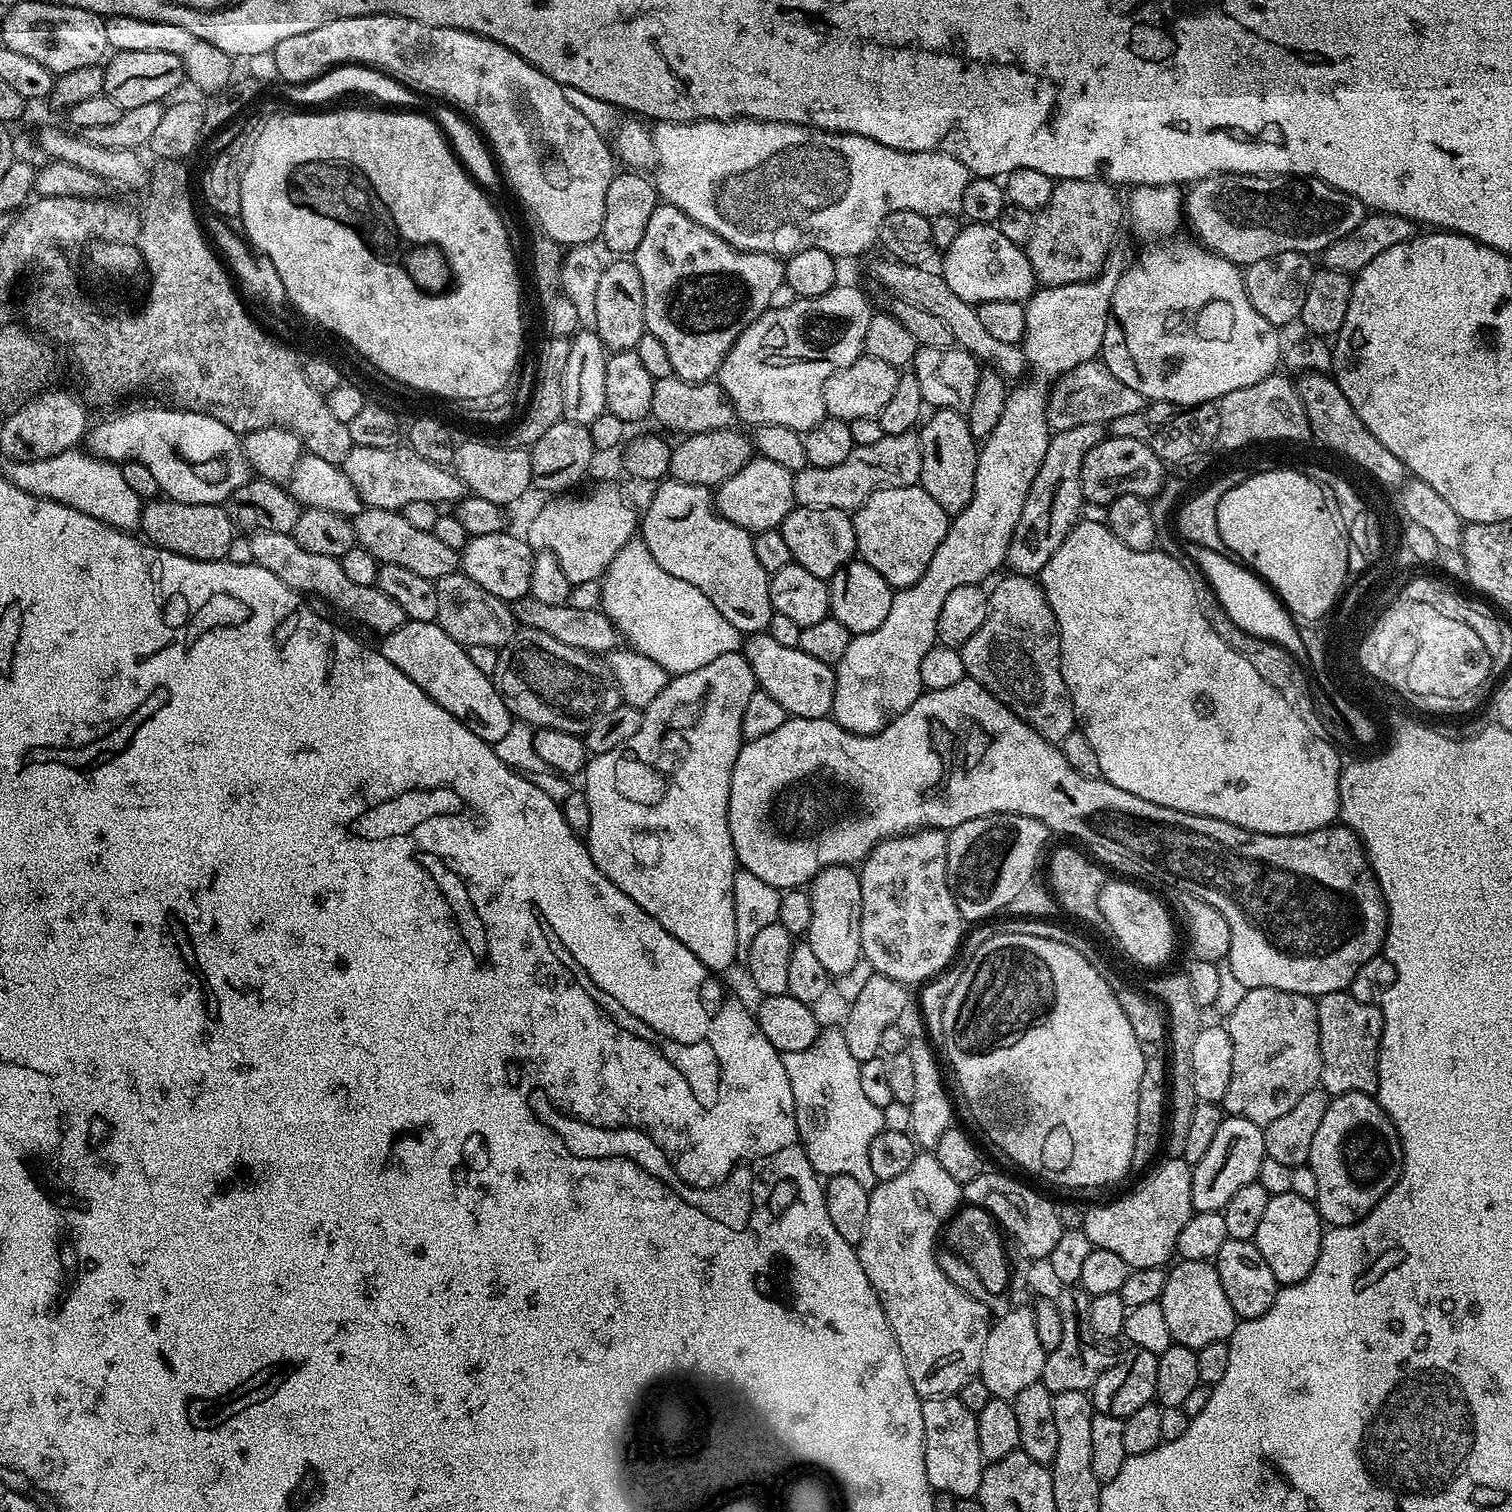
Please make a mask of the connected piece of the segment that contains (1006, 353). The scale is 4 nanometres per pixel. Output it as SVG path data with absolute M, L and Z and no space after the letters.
M883 258L873 266L872 272L876 275L878 283L889 288L895 299L904 300L907 304L918 306L926 310L926 314L934 314L937 318L942 318L946 326L950 326L950 334L953 341L965 352L975 356L977 361L997 369L1001 376L1011 378L1011 376L1023 377L1026 372L1026 361L1023 351L1017 345L998 342L998 338L990 338L986 330L982 327L982 322L978 322L978 314L975 307L967 300L958 298L950 286L946 286L943 275L939 271L931 272L931 267L917 266L915 264L902 264L899 260Z

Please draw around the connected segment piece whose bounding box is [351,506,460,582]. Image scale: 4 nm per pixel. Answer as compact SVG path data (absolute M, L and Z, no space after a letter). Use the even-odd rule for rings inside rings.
M365 506L358 515L351 517L351 521L357 545L370 550L370 554L374 554L374 558L381 564L402 566L402 570L410 570L421 578L433 582L460 568L458 553L450 550L450 546L446 546L438 538L434 538L432 532L417 530L414 526L410 526L403 511L391 512Z

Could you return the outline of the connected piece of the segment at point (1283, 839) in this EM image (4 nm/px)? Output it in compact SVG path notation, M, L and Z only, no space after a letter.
M967 678L954 682L954 686L946 686L946 690L927 690L898 718L894 718L874 736L859 736L848 732L842 725L831 718L788 718L785 719L774 734L766 734L766 738L754 738L741 743L740 753L734 762L734 770L730 778L730 794L728 795L728 829L732 835L732 845L736 851L739 867L745 872L762 878L762 882L770 882L770 886L781 890L796 890L807 885L823 868L831 864L856 866L871 852L875 844L890 836L902 836L906 832L915 832L922 828L939 828L951 830L970 818L989 816L999 812L1017 812L1023 816L1038 818L1053 833L1061 832L1064 836L1073 836L1081 845L1089 849L1097 848L1108 856L1121 856L1128 864L1173 884L1180 894L1187 894L1214 906L1222 918L1230 925L1230 950L1226 963L1234 970L1234 978L1242 982L1245 990L1249 988L1277 988L1287 992L1297 992L1303 996L1319 998L1331 992L1343 992L1351 985L1354 974L1370 958L1381 955L1384 947L1384 935L1388 932L1388 908L1384 905L1384 896L1377 882L1360 837L1347 826L1329 826L1319 828L1306 834L1293 836L1275 836L1251 832L1245 828L1234 826L1230 822L1222 822L1209 816L1195 816L1189 812L1170 810L1166 806L1158 806L1154 802L1146 802L1146 798L1138 798L1134 794L1126 794L1126 790L1118 790L1106 779L1078 774L1066 762L1059 747L1053 741L1042 738L1021 716L1016 715L1003 700L992 696L978 682Z

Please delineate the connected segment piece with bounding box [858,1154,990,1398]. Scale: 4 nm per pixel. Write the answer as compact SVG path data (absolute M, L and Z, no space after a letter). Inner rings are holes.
M918 1154L914 1158L914 1162L910 1162L910 1167L907 1168L904 1173L898 1174L898 1178L879 1181L876 1187L871 1189L868 1201L870 1202L870 1210L868 1211L866 1230L864 1231L862 1242L858 1245L860 1261L862 1262L862 1270L866 1274L866 1278L870 1278L870 1286L874 1286L874 1294L878 1294L878 1302L882 1306L882 1310L886 1314L886 1322L890 1326L890 1330L898 1342L898 1350L902 1350L902 1358L906 1362L906 1374L910 1374L910 1382L921 1398L957 1395L962 1390L962 1386L966 1386L966 1382L975 1380L980 1375L982 1350L986 1350L986 1338L988 1337L988 1329L990 1327L987 1306L984 1305L982 1301L975 1300L970 1293L963 1292L963 1290L944 1273L943 1266L936 1261L936 1235L938 1235L938 1237L941 1235L942 1226L947 1225L949 1220L955 1216L958 1209L961 1207L962 1185L954 1178L950 1178L950 1174L946 1174L946 1170L942 1170L942 1162L938 1162L935 1155Z

